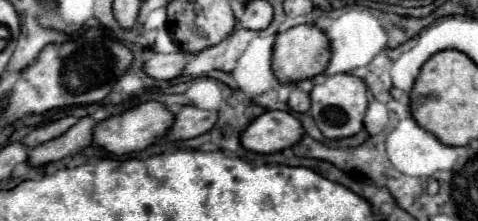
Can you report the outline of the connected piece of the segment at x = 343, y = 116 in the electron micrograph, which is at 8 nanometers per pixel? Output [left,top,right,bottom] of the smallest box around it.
[310,73,368,139]

